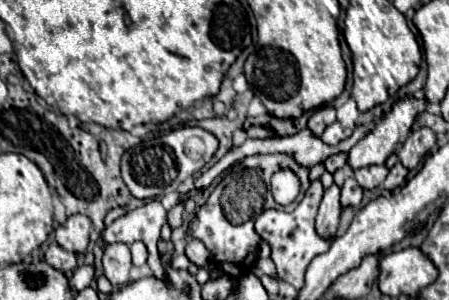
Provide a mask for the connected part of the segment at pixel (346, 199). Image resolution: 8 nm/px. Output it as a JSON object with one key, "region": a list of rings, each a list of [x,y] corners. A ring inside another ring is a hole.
{"region":[[[346,178],[344,186],[340,190],[340,204],[342,204],[342,208],[348,208],[348,206],[358,208],[360,202],[362,202],[362,188],[356,184],[356,180]]]}

